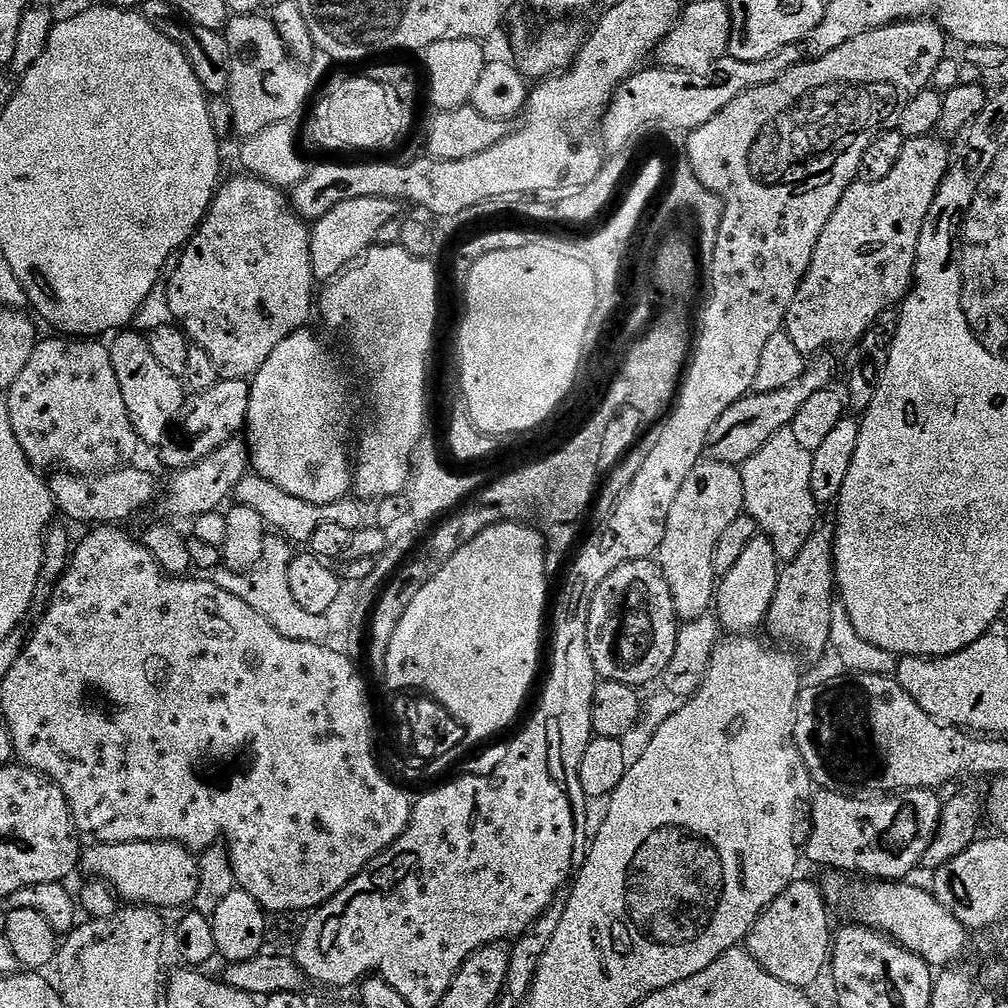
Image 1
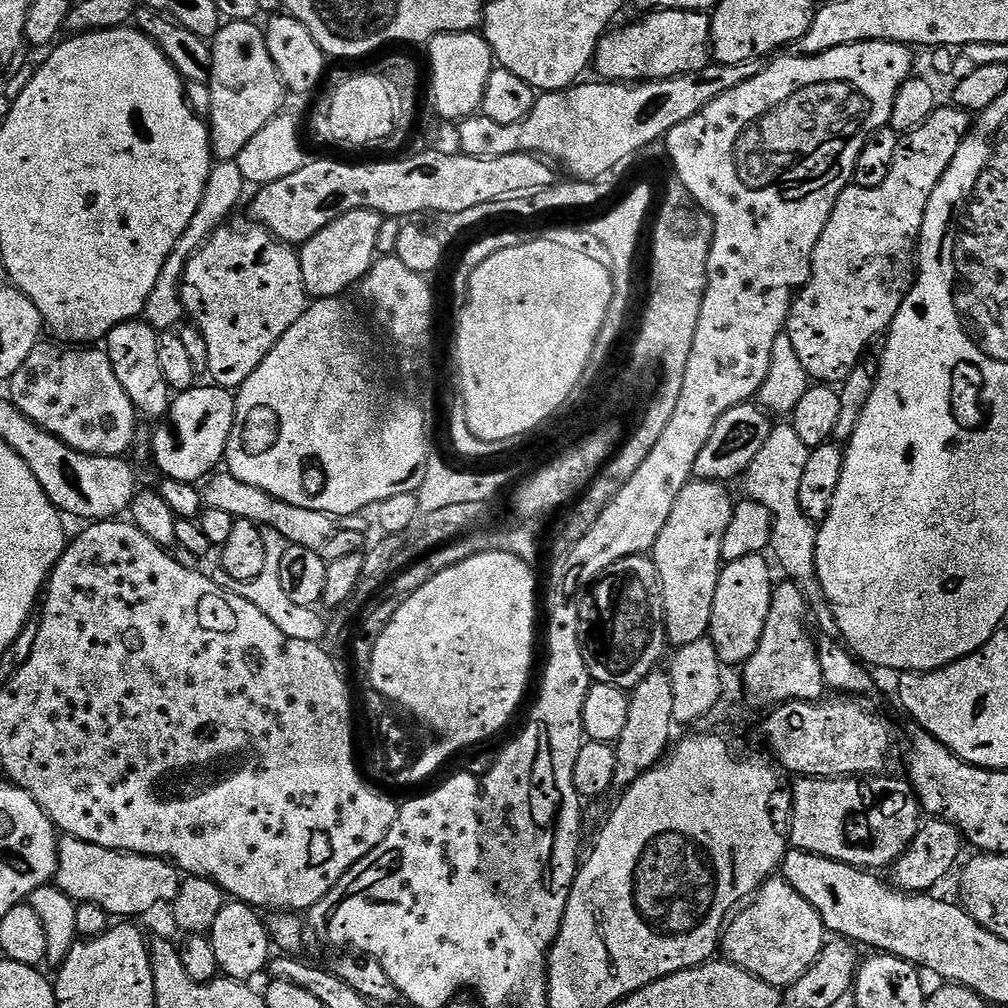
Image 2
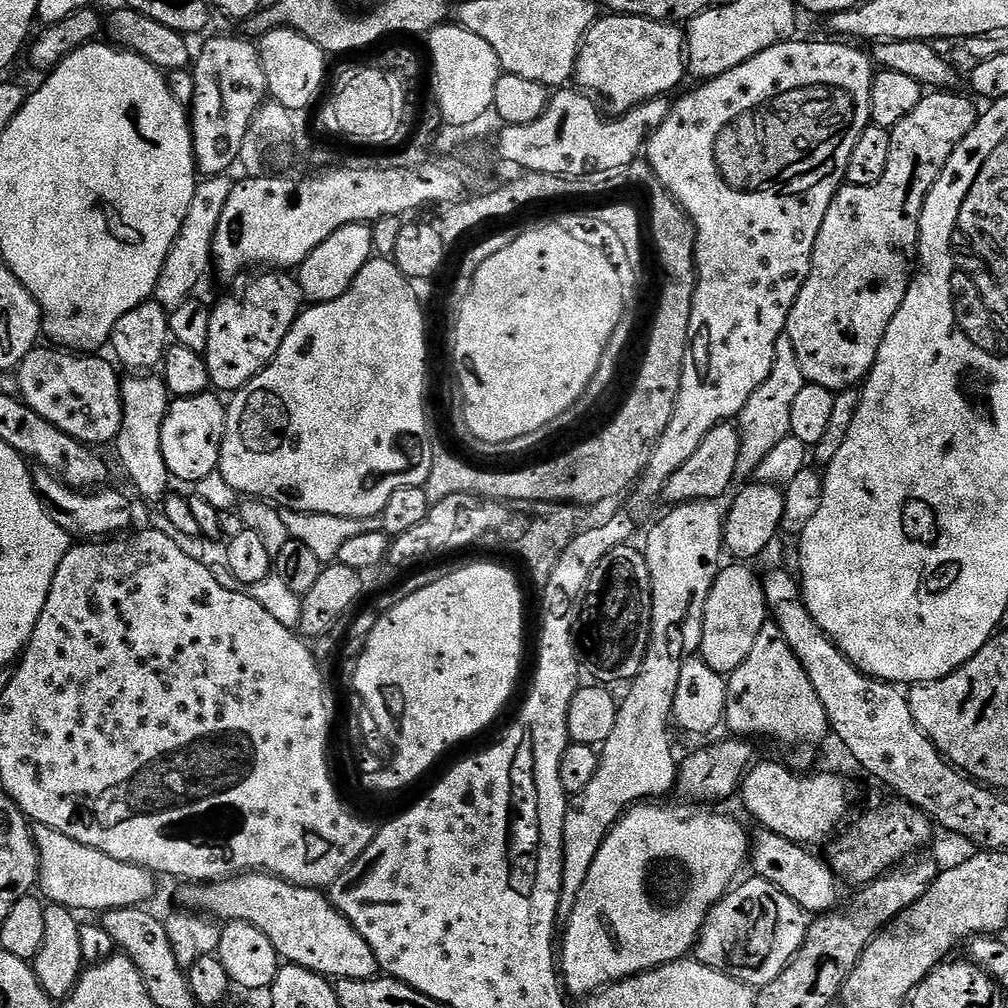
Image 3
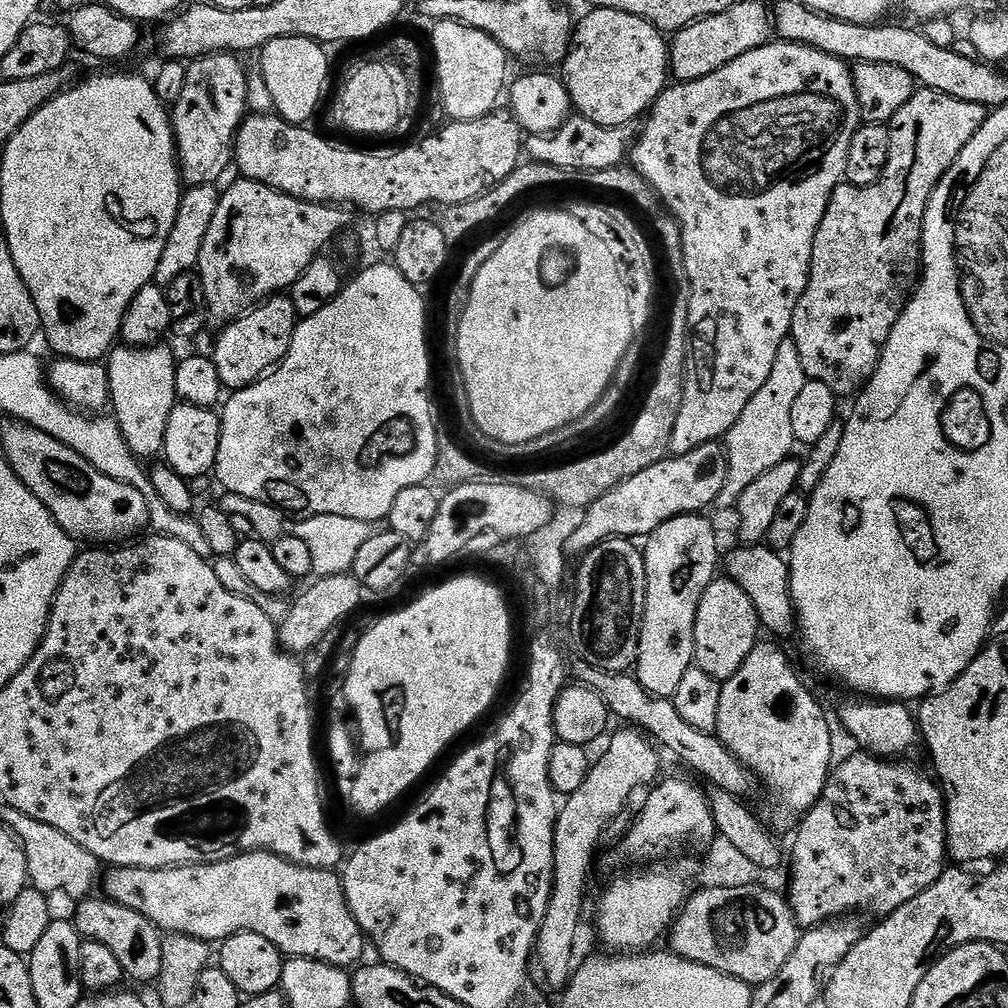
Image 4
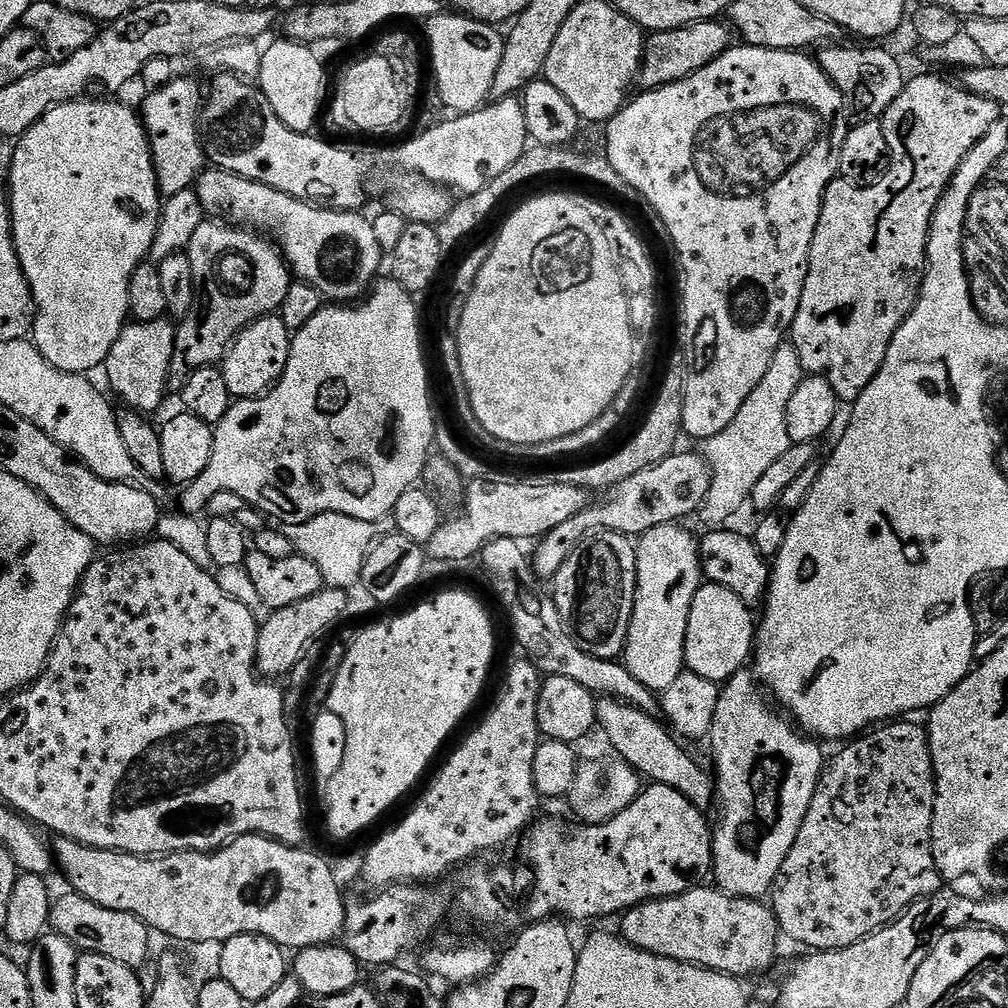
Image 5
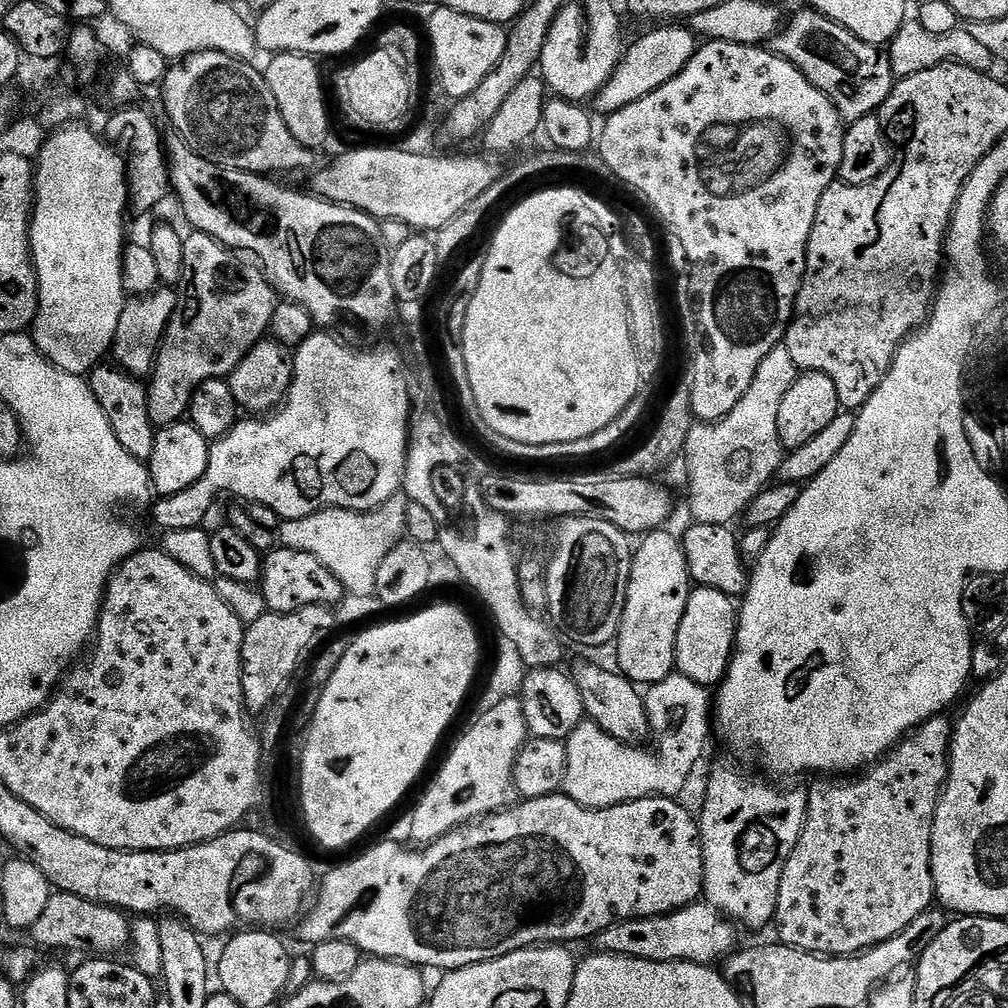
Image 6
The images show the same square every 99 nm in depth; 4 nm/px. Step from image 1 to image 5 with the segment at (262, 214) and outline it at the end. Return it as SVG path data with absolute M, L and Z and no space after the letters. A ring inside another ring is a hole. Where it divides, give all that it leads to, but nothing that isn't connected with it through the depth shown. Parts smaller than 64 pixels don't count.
M280 315L263 316L261 320L256 320L248 328L240 331L240 335L222 361L226 390L230 390L232 397L242 400L264 395L282 378L286 370L286 362L290 362L291 349L292 336Z

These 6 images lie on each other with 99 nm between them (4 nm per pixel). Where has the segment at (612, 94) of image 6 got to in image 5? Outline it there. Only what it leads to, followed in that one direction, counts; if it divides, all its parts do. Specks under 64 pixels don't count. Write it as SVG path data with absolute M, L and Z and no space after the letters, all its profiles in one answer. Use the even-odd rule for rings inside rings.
M719 19L699 20L696 24L687 24L674 30L651 33L647 37L644 46L644 62L640 66L638 77L639 87L647 90L650 88L661 88L674 82L682 82L682 78L690 78L690 74L702 70L702 66L710 66L710 62L714 62L714 58L721 56L730 46L730 40L728 40L728 32L730 36L729 25L727 23L724 23L725 25L720 23Z

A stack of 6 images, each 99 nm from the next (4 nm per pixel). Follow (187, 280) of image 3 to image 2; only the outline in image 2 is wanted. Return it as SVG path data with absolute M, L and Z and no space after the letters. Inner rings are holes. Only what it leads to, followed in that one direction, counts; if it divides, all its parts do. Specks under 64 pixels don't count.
M235 160L213 163L210 178L206 182L206 190L202 194L202 202L198 202L198 211L194 213L194 218L190 218L190 226L182 230L182 238L178 238L174 250L170 250L170 258L166 258L166 266L162 266L162 274L158 274L158 282L154 282L154 290L150 290L150 298L146 298L142 318L150 327L156 329L157 333L163 334L175 329L181 323L179 320L185 319L184 303L180 301L180 283L186 266L194 253L216 233L221 225L229 221L231 216L228 215L239 206L240 199L244 196L244 188L246 189L246 182Z

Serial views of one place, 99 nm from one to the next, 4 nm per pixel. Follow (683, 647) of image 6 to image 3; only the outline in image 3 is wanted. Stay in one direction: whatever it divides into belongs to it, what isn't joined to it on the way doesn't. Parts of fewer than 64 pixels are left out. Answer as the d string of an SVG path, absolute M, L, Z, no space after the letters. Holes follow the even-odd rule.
M732 562L721 567L714 578L710 598L706 598L706 614L702 622L702 642L699 655L710 666L710 670L731 674L746 662L750 650L754 650L754 641L758 639L762 626L769 623L770 613L764 581L751 572L744 562Z

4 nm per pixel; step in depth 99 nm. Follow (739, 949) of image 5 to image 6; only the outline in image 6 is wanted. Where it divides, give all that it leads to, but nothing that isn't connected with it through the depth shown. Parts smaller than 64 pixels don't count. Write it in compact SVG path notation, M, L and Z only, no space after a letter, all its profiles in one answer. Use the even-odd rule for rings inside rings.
M706 902L687 904L665 916L644 916L640 920L620 920L614 926L602 930L594 938L596 952L608 952L612 956L629 956L650 962L690 962L715 965L737 951L737 925L723 917Z

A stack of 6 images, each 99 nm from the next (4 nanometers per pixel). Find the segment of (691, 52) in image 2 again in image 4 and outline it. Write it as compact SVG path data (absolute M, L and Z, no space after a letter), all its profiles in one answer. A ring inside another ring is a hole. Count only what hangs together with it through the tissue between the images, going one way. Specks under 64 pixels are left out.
M613 8L588 10L581 20L579 17L575 21L572 40L562 61L562 79L572 99L573 109L590 122L607 128L626 128L633 123L631 120L639 121L669 87L668 46L665 33L634 14Z

